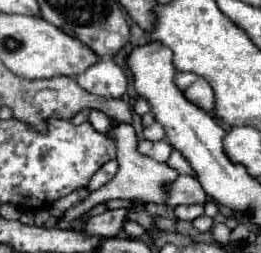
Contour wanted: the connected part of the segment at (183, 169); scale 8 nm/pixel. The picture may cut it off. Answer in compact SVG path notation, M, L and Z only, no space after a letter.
M174 150L174 152L172 152L172 156L170 156L170 160L168 160L168 166L170 166L170 168L174 168L174 170L176 170L180 175L187 174L196 177L194 170L190 168L190 164L186 162L186 158L184 158L178 150Z

